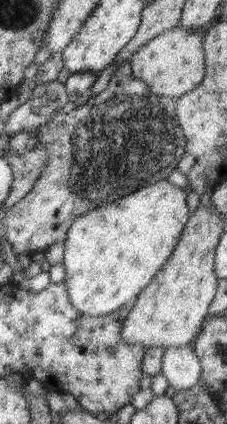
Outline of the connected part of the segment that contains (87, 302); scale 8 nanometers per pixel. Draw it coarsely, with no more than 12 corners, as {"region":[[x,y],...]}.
{"region":[[162,180],[67,230],[72,306],[131,305],[176,248],[186,189]]}

